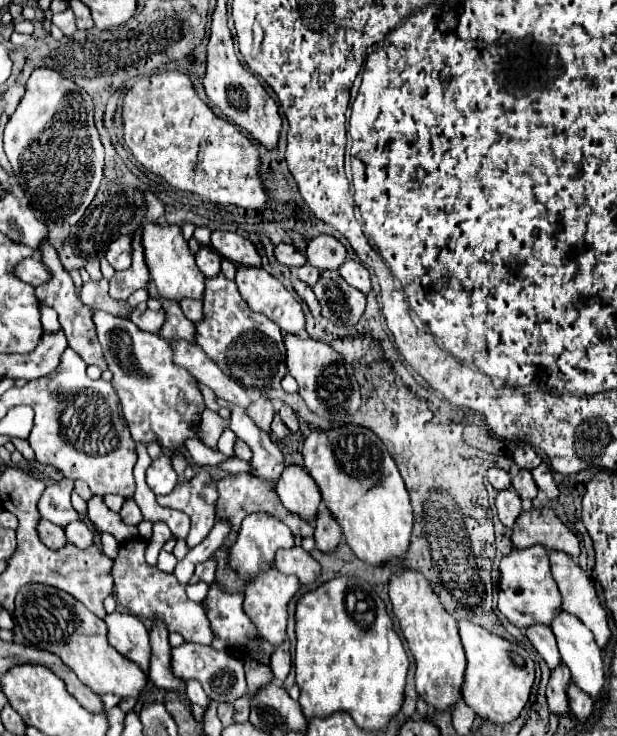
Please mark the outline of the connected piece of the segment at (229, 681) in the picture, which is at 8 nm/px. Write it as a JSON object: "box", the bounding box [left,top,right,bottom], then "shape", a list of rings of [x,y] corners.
{"box":[171,643,247,703],"shape":[[[183,643],[171,651],[171,667],[173,673],[181,679],[197,679],[201,681],[207,697],[215,699],[217,703],[231,703],[247,693],[245,673],[243,673],[243,657],[233,651],[217,651],[209,645],[199,643]]]}

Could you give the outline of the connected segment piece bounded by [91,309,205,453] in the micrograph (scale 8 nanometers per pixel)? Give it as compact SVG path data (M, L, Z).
M91 309L91 313L131 437L143 445L157 443L169 453L183 451L185 441L197 437L195 427L201 423L201 413L205 411L197 379L185 367L175 365L171 343L163 341L157 333L141 331L129 319L99 309Z

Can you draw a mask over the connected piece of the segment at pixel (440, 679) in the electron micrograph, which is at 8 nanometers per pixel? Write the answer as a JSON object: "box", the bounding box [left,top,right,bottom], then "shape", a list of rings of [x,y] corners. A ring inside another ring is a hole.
{"box":[389,569,465,711],"shape":[[[411,569],[393,575],[389,581],[389,597],[393,605],[393,615],[399,619],[401,633],[407,639],[409,651],[417,663],[417,693],[419,697],[437,711],[451,709],[463,699],[465,683],[465,653],[459,641],[455,619],[443,609],[439,597],[431,591],[427,579]]]}

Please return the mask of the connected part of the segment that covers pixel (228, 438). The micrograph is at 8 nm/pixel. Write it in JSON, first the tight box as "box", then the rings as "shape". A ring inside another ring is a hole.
{"box":[218,428,237,457],"shape":[[[227,428],[218,440],[218,449],[224,453],[228,457],[232,457],[234,455],[234,444],[237,440],[237,436],[235,433]]]}

